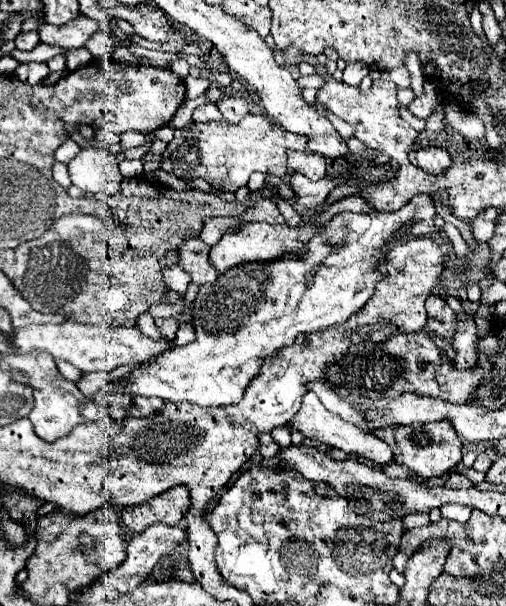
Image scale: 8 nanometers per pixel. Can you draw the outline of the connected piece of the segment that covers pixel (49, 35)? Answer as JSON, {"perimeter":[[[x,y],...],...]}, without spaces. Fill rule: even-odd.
{"perimeter":[[[77,16],[75,20],[71,20],[71,24],[63,28],[43,24],[39,28],[39,36],[41,36],[41,42],[45,44],[53,44],[61,48],[81,48],[89,40],[89,36],[99,28],[101,24],[97,20],[87,16]]]}

